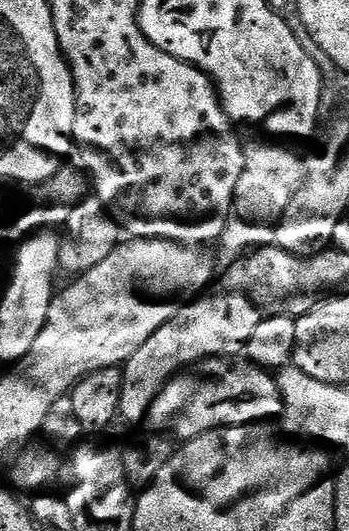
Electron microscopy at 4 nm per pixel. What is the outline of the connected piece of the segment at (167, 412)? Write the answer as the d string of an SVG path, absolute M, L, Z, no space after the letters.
M216 358L202 361L190 370L184 370L169 381L155 395L155 401L147 407L146 427L152 433L166 434L179 442L186 442L214 428L234 428L237 424L258 424L270 421L270 416L284 415L283 399L275 376L259 368L246 358Z

